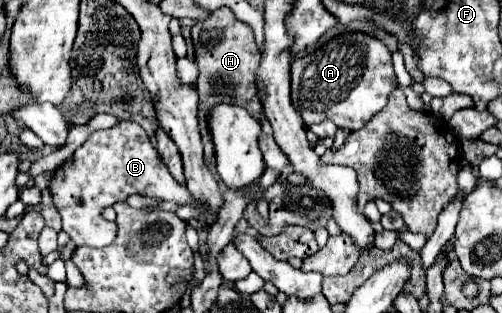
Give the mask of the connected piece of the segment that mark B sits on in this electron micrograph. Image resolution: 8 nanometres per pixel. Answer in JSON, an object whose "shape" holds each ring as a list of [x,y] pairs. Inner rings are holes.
{"shape":[[[120,120],[108,130],[92,132],[74,156],[54,172],[48,190],[56,210],[62,216],[62,230],[70,236],[70,240],[74,240],[76,246],[92,248],[108,246],[116,238],[117,225],[102,220],[102,210],[114,206],[116,202],[124,202],[132,194],[172,200],[180,206],[190,200],[188,188],[180,186],[172,178],[144,128],[130,120]]]}

